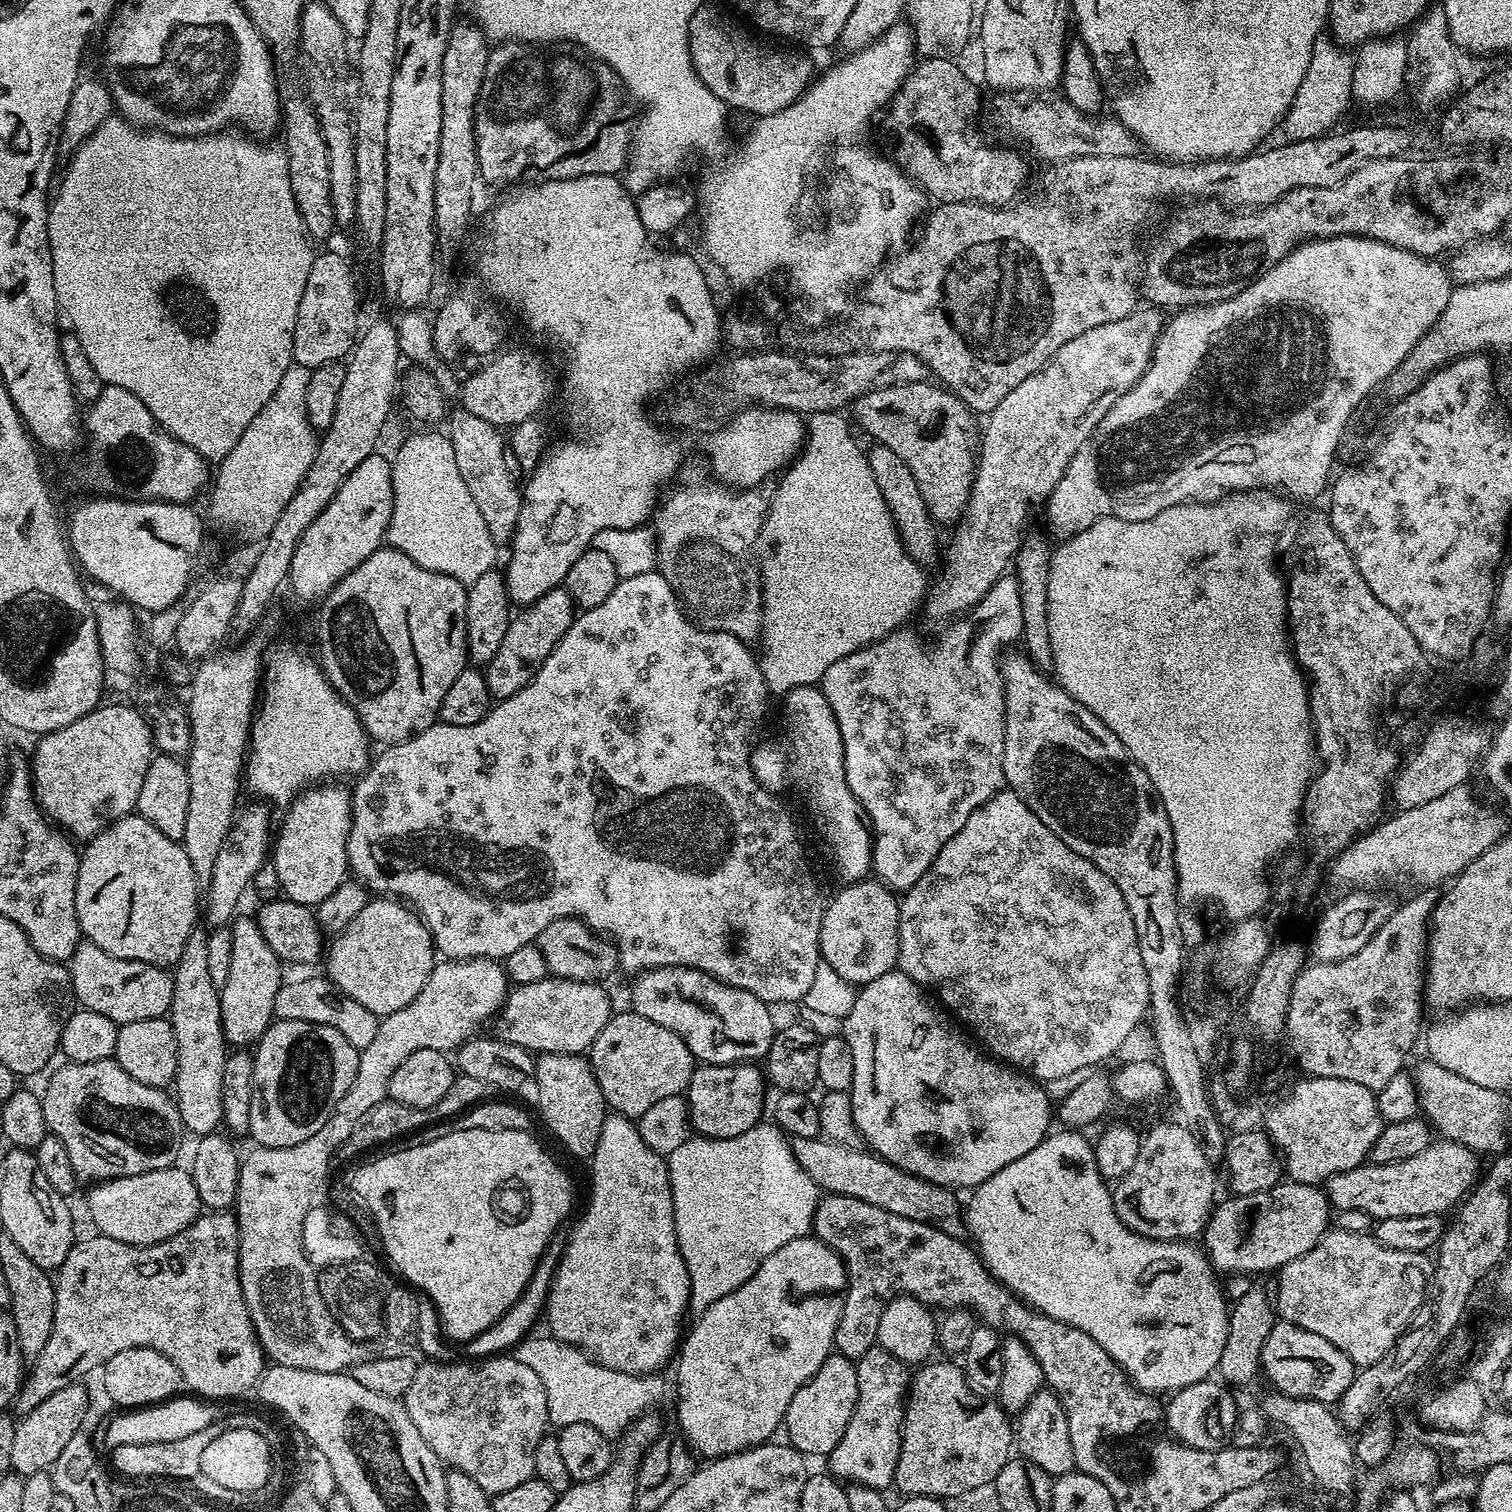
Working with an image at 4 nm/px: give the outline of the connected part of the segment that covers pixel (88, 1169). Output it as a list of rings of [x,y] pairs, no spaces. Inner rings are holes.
[[[115,1059],[102,1062],[71,1062],[63,1065],[48,1080],[42,1091],[44,1117],[48,1131],[59,1138],[62,1146],[70,1150],[70,1166],[74,1166],[81,1181],[99,1182],[134,1174],[146,1174],[150,1170],[173,1167],[180,1156],[180,1135],[186,1129],[176,1109],[176,1101],[165,1089],[146,1086],[130,1078]]]

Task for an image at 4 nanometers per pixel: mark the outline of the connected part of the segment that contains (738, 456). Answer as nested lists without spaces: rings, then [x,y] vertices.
[[[748,406],[744,409],[744,416],[740,416],[740,420],[736,420],[736,424],[732,424],[732,428],[728,428],[728,432],[724,432],[724,436],[720,436],[720,440],[716,440],[710,456],[711,459],[714,458],[718,462],[726,475],[744,478],[749,483],[747,485],[754,486],[757,485],[760,476],[772,478],[781,470],[787,469],[803,449],[805,439],[806,424],[797,413],[788,412],[785,408]]]

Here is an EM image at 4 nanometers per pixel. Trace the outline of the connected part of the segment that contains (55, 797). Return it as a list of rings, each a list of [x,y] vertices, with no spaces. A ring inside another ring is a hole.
[[[104,702],[90,714],[78,718],[78,722],[70,722],[70,726],[66,726],[62,730],[45,732],[37,740],[40,741],[36,744],[36,753],[34,753],[33,756],[30,756],[32,789],[36,791],[36,801],[38,801],[41,808],[44,809],[44,815],[47,816],[49,820],[59,825],[59,827],[63,828],[69,836],[75,838],[77,841],[87,842],[100,833],[103,828],[107,828],[108,825],[116,820],[120,820],[123,816],[129,815],[129,813],[135,809],[136,803],[138,802],[138,794],[142,790],[142,782],[146,778],[146,770],[150,766],[150,762],[154,755],[152,728],[148,724],[148,719],[146,719],[139,708],[128,702],[125,702],[125,704],[112,705],[108,705],[108,702]]]

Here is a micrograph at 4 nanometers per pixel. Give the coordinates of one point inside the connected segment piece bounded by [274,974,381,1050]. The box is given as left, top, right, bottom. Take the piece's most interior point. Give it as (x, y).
(316, 999)

